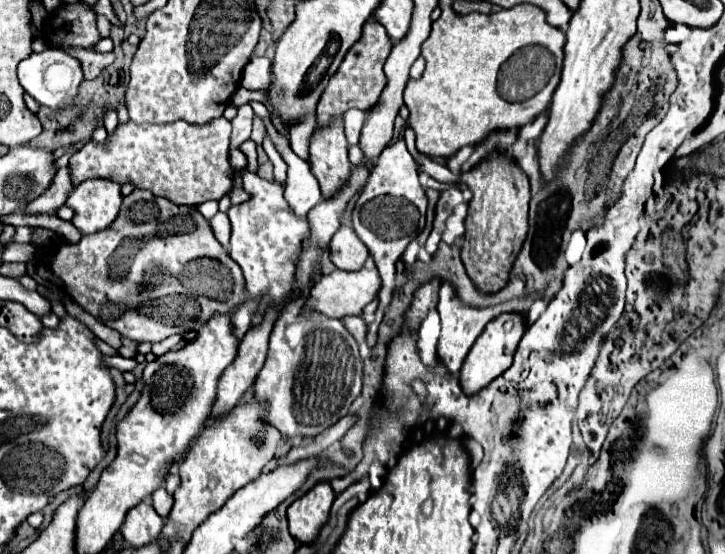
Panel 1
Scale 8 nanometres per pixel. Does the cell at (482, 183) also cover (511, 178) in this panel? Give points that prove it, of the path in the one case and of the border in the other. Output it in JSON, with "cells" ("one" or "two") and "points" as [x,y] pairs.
{"cells":"one","points":[[496,176]]}

